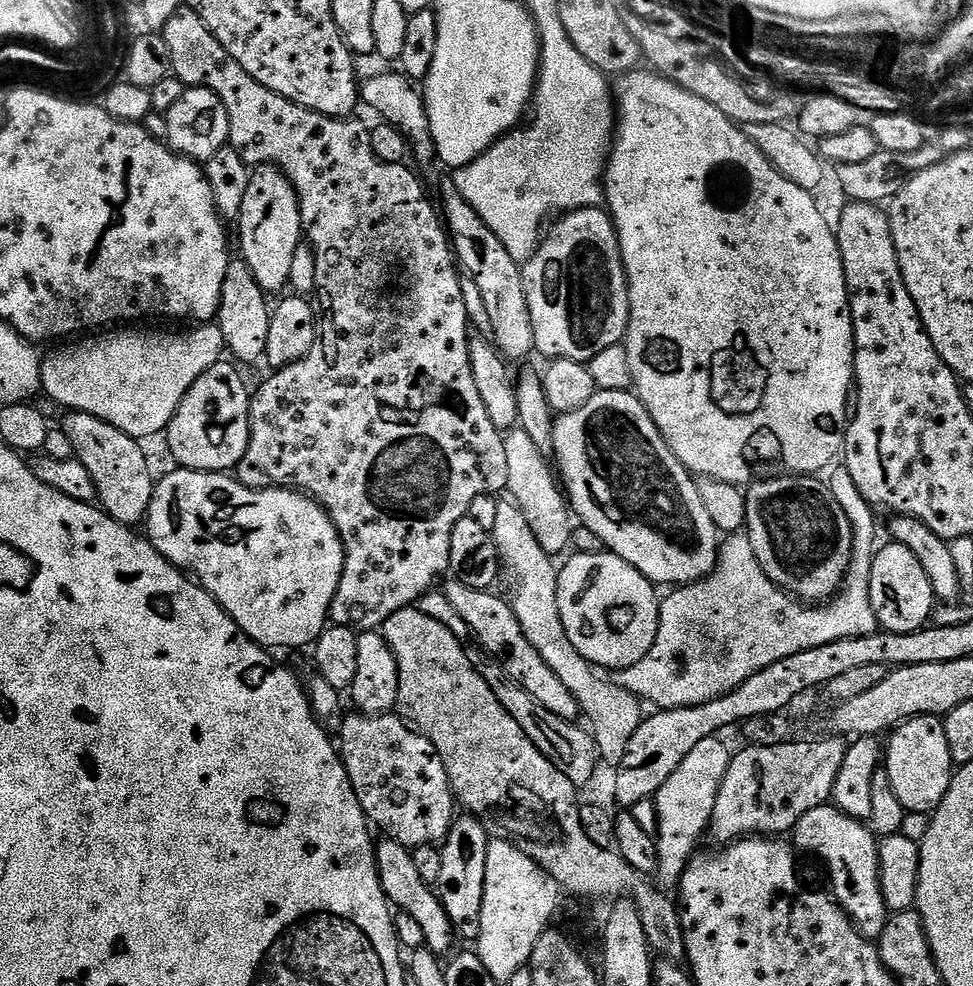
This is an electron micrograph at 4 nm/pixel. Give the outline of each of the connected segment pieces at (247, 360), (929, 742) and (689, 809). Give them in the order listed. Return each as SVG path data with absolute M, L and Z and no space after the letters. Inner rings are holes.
M242 258L229 259L226 282L222 282L218 323L222 330L225 349L229 353L233 352L241 365L261 363L264 360L266 338L270 338L272 317L267 299L269 300L269 297L264 289L258 286L248 263Z
M916 716L896 725L888 738L882 764L888 771L890 784L898 801L906 812L935 812L942 798L946 798L946 790L950 790L954 775L943 719L938 716Z
M708 736L702 742L698 742L698 746L694 746L694 750L686 754L686 758L682 758L678 770L674 770L674 774L670 774L670 778L666 778L666 782L662 782L662 786L656 791L654 801L657 828L654 837L657 848L657 869L654 880L659 887L665 890L675 889L680 883L680 876L684 873L689 860L697 853L696 843L699 842L703 832L705 835L709 831L712 823L714 802L718 802L718 790L722 786L722 778L726 778L729 759L730 751L728 752L727 746L720 741L720 738Z

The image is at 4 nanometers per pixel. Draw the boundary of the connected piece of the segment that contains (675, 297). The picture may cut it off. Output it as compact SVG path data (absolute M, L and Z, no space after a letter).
M633 70L633 71L631 71L631 72L626 72L626 73L624 73L624 74L623 74L623 75L621 75L621 76L620 76L620 77L619 77L619 79L617 79L617 80L616 80L616 81L615 81L615 84L614 84L614 107L615 107L615 109L616 109L616 119L617 119L617 122L616 122L616 127L615 127L615 129L614 129L614 139L613 139L613 142L612 142L612 147L611 147L611 149L610 149L610 151L609 151L609 154L608 154L608 163L607 163L607 165L606 165L606 167L605 167L605 169L604 169L604 179L603 179L603 181L604 181L604 199L605 199L605 201L606 201L606 211L607 211L607 213L608 213L608 215L609 215L609 216L611 216L611 217L612 217L612 220L613 220L613 221L614 221L614 223L615 223L615 224L616 224L616 233L617 233L617 234L618 234L618 242L619 242L619 243L620 243L620 253L621 253L621 254L622 254L622 262L623 262L623 263L624 263L624 273L625 273L625 274L626 274L626 278L627 278L627 279L628 279L628 331L627 331L627 332L625 332L625 334L624 334L624 338L623 338L623 341L622 341L622 346L623 346L623 347L624 347L624 349L625 349L625 350L626 350L626 354L627 354L627 355L628 355L628 361L629 361L629 362L630 362L630 374L631 374L631 375L632 375L632 388L633 388L633 389L634 389L634 392L635 392L635 395L637 395L637 396L639 396L639 398L640 398L640 400L641 400L641 401L642 401L642 402L643 402L643 403L644 403L644 405L645 405L645 406L646 406L646 410L647 410L647 411L648 411L648 413L649 413L649 414L650 414L650 418L654 418L654 422L655 422L655 423L656 423L656 425L657 425L657 426L658 426L658 430L659 430L659 431L660 431L660 433L662 433L662 435L664 435L664 441L665 441L665 442L667 442L667 443L668 443L668 445L669 445L669 446L670 446L670 450L671 450L671 451L672 451L672 452L673 452L673 453L674 453L674 454L675 454L675 456L677 456L677 457L678 457L678 458L679 458L679 460L680 460L680 461L682 461L682 463L683 463L683 464L684 464L684 466L685 466L685 468L687 468L687 469L688 469L688 471L689 471L689 473L692 473L692 474L703 474L703 475L704 475L704 476L705 476L705 477L707 477L707 479L709 479L709 480L721 480L721 481L722 481L722 482L726 482L726 483L727 483L727 484L735 484L735 485L737 485L737 486L747 486L747 485L749 485L749 484L751 484L751 483L753 483L753 480L754 480L754 475L753 475L753 476L752 476L752 471L754 471L754 470L755 470L755 468L756 468L756 467L758 467L758 466L759 466L759 464L768 464L768 463L770 463L770 462L771 462L771 460L777 460L777 462L778 462L778 463L780 463L780 464L785 464L785 466L786 466L786 467L788 467L788 468L785 468L785 469L787 469L787 471L788 471L788 472L789 472L789 473L792 473L792 474L820 474L820 471L822 471L822 470L823 470L823 468L824 468L824 467L826 467L826 468L825 468L825 469L827 469L827 468L828 468L828 467L829 467L829 465L831 465L831 464L832 464L832 463L833 463L833 461L832 461L832 462L831 462L831 460L832 460L832 459L834 459L834 458L835 458L835 456L836 456L836 459L837 459L837 457L839 457L839 456L840 456L840 455L841 455L841 453L843 453L843 451L844 451L844 437L845 437L845 436L847 436L847 434L848 434L848 426L849 426L849 423L850 423L850 397L851 397L851 396L852 396L852 395L853 395L853 392L854 392L854 354L855 354L855 353L856 353L856 347L855 347L855 346L854 346L854 326L853 326L853 325L852 325L852 315L851 315L851 314L850 314L850 302L849 302L849 301L848 301L848 287L847 287L847 286L846 286L846 274L845 274L845 273L844 273L844 267L843 267L843 266L842 266L842 254L841 254L841 253L840 253L840 251L839 251L839 250L838 250L838 242L837 242L837 241L836 241L836 233L835 233L835 231L834 231L834 228L833 228L833 225L832 225L832 224L831 224L831 223L830 223L830 220L829 220L829 224L828 224L828 220L827 220L827 218L826 218L826 217L824 217L824 212L823 212L823 210L822 210L822 209L820 209L820 208L819 208L819 206L818 206L818 205L816 205L816 200L815 200L815 199L816 199L816 198L817 198L817 197L816 197L816 196L815 196L815 195L813 195L813 193L811 193L811 192L807 192L807 191L806 191L806 190L802 190L802 186L794 186L794 182L790 182L790 178L786 178L786 177L785 177L785 176L783 176L783 175L782 175L782 174L781 174L781 172L780 172L780 171L779 171L779 170L777 170L777 169L776 169L776 168L775 168L775 166L774 166L774 165L772 165L772 164L771 164L771 162L769 162L769 160L768 160L768 159L767 159L767 158L766 158L766 154L762 154L762 150L758 150L758 146L754 146L754 142L750 142L750 138L749 138L749 137L748 137L748 136L747 136L747 134L745 134L745 133L744 133L744 129L743 129L743 127L741 127L741 125L739 125L739 124L736 124L736 123L735 123L735 122L734 122L734 121L733 121L733 120L732 120L732 119L730 119L730 117L728 117L728 116L727 116L727 115L726 115L726 114L722 114L722 110L718 110L718 106L714 106L714 105L713 105L713 104L711 104L711 103L710 103L710 102L706 102L706 98L698 98L698 94L690 94L690 90L686 90L686 89L685 89L685 88L679 88L679 86L677 86L677 85L676 85L676 84L675 84L675 82L674 82L674 81L673 81L673 80L668 80L668 79L667 79L667 78L665 78L665 77L664 77L664 76L661 76L661 75L659 75L659 74L657 74L657 73L656 73L656 72L655 72L655 71L652 71L652 70L647 70L647 71L648 71L648 72L640 72L640 71L641 71L641 70Z

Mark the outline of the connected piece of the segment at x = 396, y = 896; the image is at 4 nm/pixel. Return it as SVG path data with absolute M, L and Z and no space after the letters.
M384 838L381 841L376 844L376 869L389 905L393 909L410 914L410 918L418 921L418 926L422 926L425 948L432 951L438 958L447 957L453 951L454 933L450 918L442 902L436 897L433 885L422 882L418 869L414 867L412 853L406 846L402 846L397 840Z

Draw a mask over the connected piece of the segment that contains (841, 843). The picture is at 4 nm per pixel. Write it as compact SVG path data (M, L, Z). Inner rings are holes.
M831 803L802 814L794 829L794 844L804 852L813 852L828 867L828 880L832 883L830 895L840 909L852 919L852 924L864 940L879 941L890 915L886 898L882 898L877 837L863 820L850 818L842 809Z

